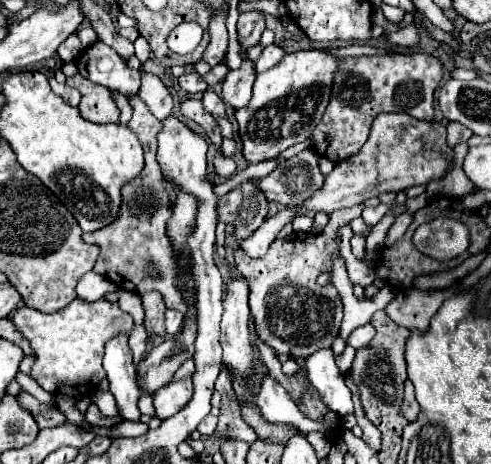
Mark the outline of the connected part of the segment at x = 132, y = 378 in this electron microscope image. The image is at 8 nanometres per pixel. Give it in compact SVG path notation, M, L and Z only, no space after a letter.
M128 335L114 337L106 343L104 369L108 373L110 391L116 397L122 417L128 421L138 421L140 411L136 403L140 397L140 389L136 383L136 369L132 361L132 351L128 347Z

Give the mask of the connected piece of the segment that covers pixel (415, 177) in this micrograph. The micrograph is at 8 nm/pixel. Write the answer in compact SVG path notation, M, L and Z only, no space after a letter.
M382 113L374 119L370 137L360 149L358 155L336 163L334 171L326 175L326 183L318 193L314 193L302 207L282 209L274 217L268 217L256 233L242 241L242 249L250 257L262 257L268 251L268 245L276 239L276 233L294 219L298 213L332 213L344 207L360 205L370 197L378 197L380 193L404 191L412 185L430 183L432 179L440 179L452 161L452 147L446 143L446 127L442 123L426 123L410 117L408 113Z

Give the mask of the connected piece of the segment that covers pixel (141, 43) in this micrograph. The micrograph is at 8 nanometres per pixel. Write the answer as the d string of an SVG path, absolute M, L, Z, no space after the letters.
M139 35L134 42L135 55L141 64L144 64L151 56L152 51L146 39Z

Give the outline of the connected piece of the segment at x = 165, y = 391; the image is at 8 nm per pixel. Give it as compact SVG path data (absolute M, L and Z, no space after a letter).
M192 379L172 381L154 395L154 411L158 419L168 419L178 413L192 397Z

